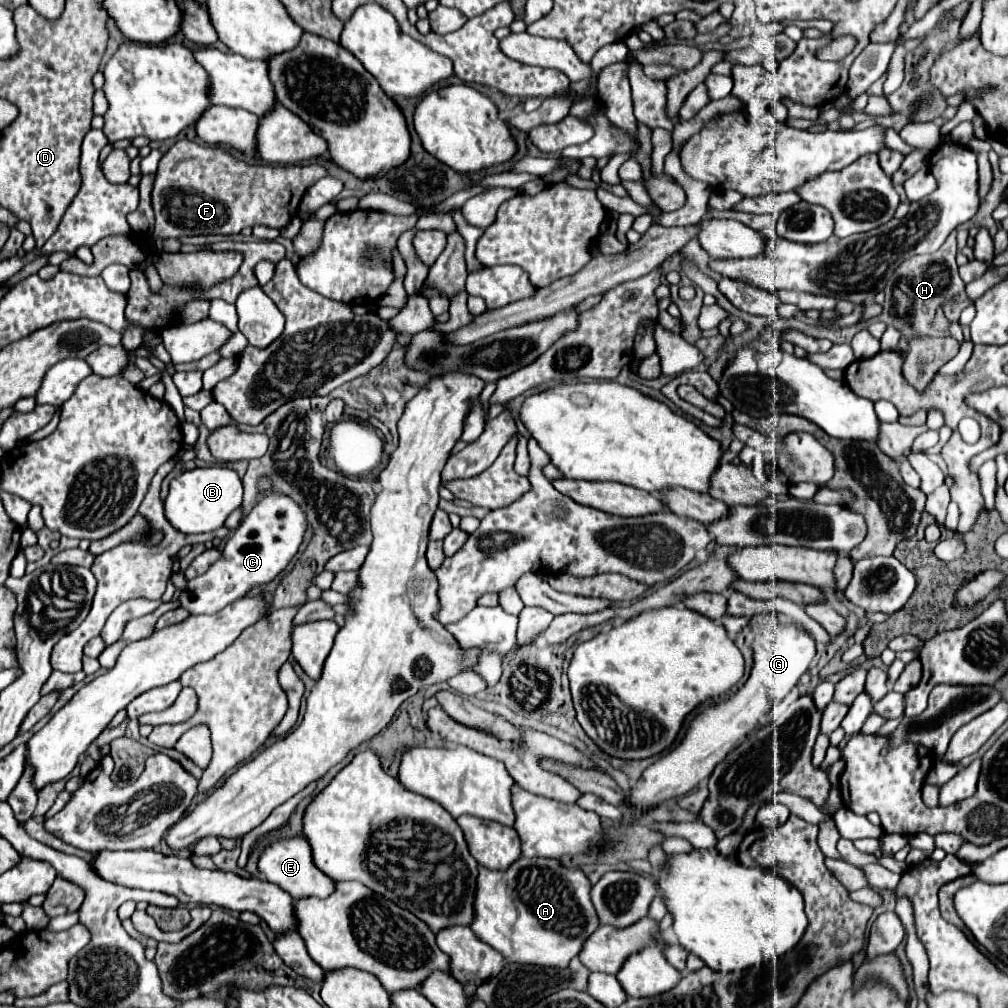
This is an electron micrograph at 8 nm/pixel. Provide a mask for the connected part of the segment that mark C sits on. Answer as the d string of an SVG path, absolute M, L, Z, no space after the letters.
M283 494L267 496L251 510L251 514L225 544L221 562L215 562L205 574L189 580L187 588L181 590L181 608L185 608L189 614L213 614L233 600L245 596L245 592L253 586L271 582L295 556L305 530L307 522L303 510L299 510L291 498L285 498Z

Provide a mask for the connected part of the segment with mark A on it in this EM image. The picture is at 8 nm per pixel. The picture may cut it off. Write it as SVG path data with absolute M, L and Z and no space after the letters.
M519 858L507 870L485 870L479 866L477 878L477 918L471 930L477 938L495 948L507 962L569 968L569 962L581 952L585 940L601 926L595 906L591 902L591 882L581 868L565 866L557 858Z

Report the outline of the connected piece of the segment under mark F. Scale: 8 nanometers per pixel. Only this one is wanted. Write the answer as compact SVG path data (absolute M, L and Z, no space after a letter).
M179 140L161 158L155 186L153 210L157 238L183 238L197 234L239 234L245 224L283 228L297 214L307 188L327 172L317 164L307 166L263 166L235 160L219 146L199 146Z

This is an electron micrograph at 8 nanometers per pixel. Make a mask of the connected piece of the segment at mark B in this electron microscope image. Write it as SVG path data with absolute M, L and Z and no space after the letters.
M207 466L185 470L169 484L169 494L165 500L165 516L167 520L185 534L201 534L213 532L223 526L225 518L237 510L243 502L243 486L241 478L235 470L227 466Z

